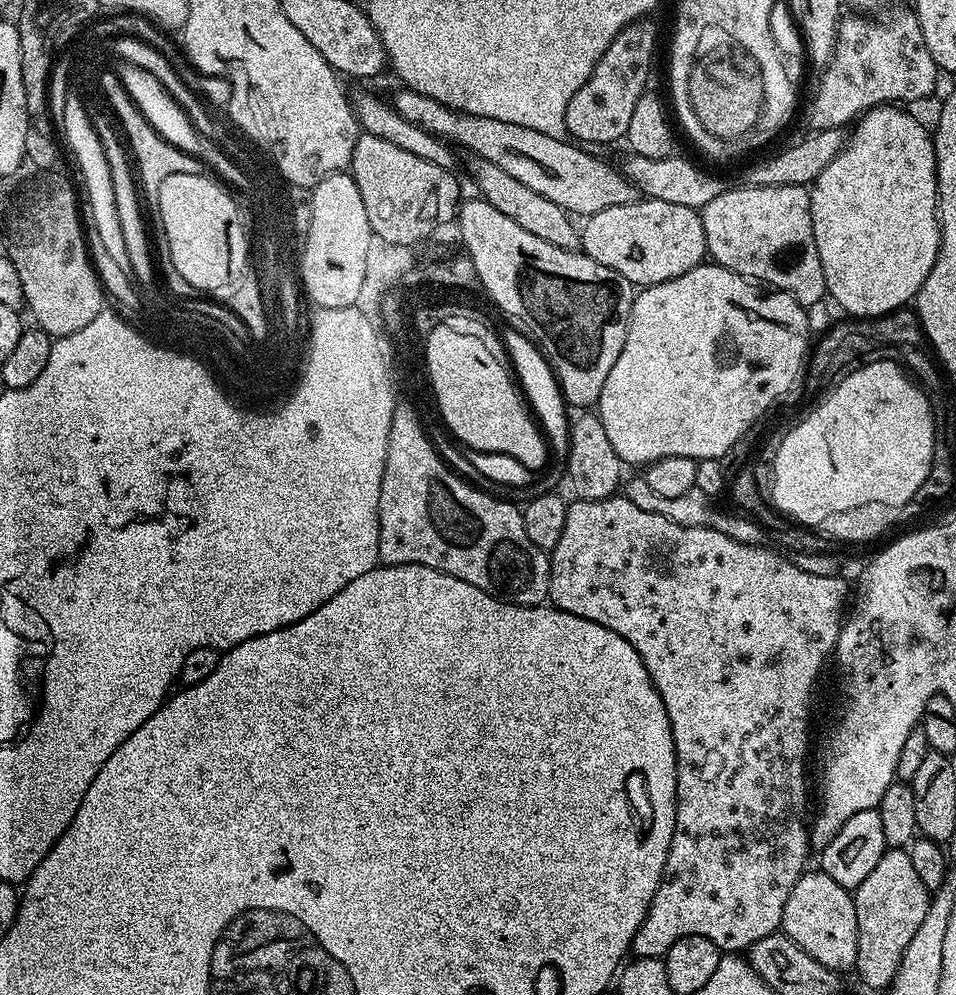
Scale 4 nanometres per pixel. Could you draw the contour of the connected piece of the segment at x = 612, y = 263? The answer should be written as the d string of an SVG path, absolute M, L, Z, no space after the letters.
M647 198L626 206L610 206L610 210L598 210L598 214L587 217L580 228L580 248L594 262L618 270L634 286L678 278L705 263L708 251L706 230L697 209Z

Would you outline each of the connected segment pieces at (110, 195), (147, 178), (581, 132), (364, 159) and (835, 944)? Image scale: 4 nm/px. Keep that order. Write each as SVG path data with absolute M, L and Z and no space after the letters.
M71 98L65 102L63 107L63 118L60 126L64 128L64 136L70 150L76 160L78 170L82 176L82 184L88 198L88 206L90 208L89 221L95 226L105 249L109 255L113 256L114 261L120 264L122 268L129 267L129 258L124 245L124 237L118 221L118 212L114 200L114 184L112 184L112 174L110 174L110 166L102 148L102 142L99 136L92 136L95 132L94 127L88 122L88 118L78 116L78 103Z
M117 74L104 76L104 89L109 96L114 118L118 121L123 137L126 139L142 191L143 201L146 204L148 202L149 207L154 208L157 204L158 190L166 178L178 172L196 174L200 172L202 164L194 155L172 145L157 133L155 128L145 120L137 105L133 103Z
M645 18L628 24L603 52L590 78L567 103L564 128L575 141L590 144L610 144L627 135L631 115L638 100L647 91L648 78L656 50L656 28Z
M364 132L354 146L350 174L362 194L362 206L366 206L366 218L370 218L373 237L394 244L418 245L423 236L435 228L457 219L462 203L460 184L456 172L434 166L424 159L394 146L386 138Z
M819 870L805 871L799 882L790 890L790 898L786 898L786 910L782 914L782 931L810 958L822 962L822 966L832 968L841 974L855 969L858 954L858 918L852 901L853 893L849 889L838 886L834 878L830 878Z

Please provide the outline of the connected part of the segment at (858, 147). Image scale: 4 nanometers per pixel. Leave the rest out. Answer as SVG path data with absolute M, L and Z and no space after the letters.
M881 104L878 108L871 108L855 121L850 135L847 137L844 149L836 155L818 178L812 181L808 197L810 198L810 222L814 226L814 246L818 246L818 258L822 258L822 274L826 278L827 295L833 296L852 318L871 318L884 316L898 308L905 307L915 301L922 282L930 274L940 249L940 222L938 219L938 201L936 198L936 145L931 131L924 129L920 120L911 116L911 111L900 106Z

